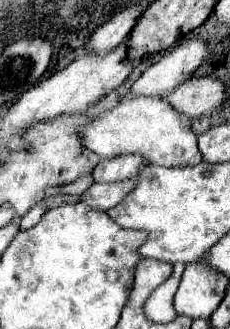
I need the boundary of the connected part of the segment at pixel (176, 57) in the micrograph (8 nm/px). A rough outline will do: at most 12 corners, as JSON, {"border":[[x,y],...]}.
{"border":[[181,38],[131,86],[133,96],[163,96],[209,54]]}

